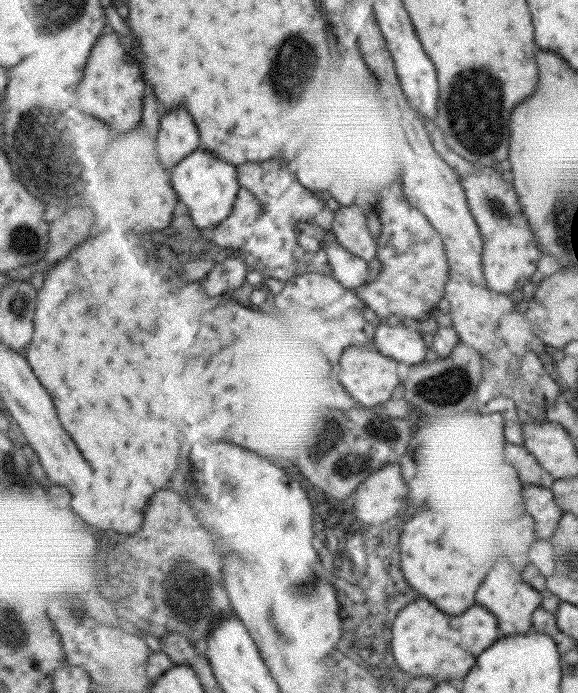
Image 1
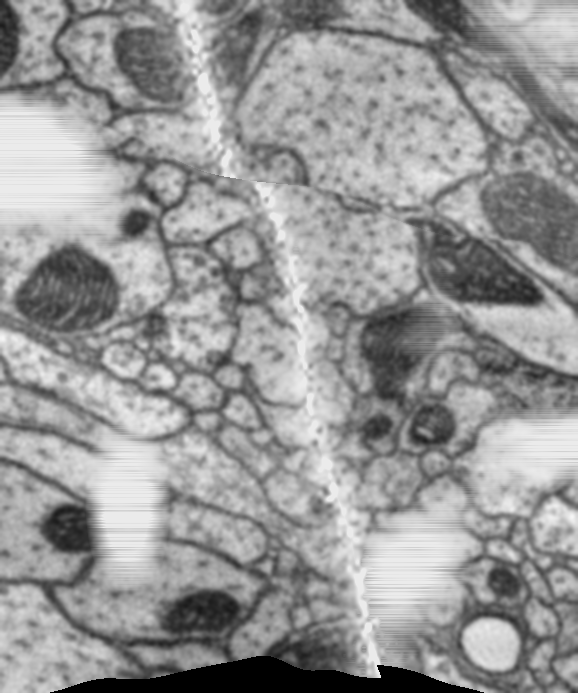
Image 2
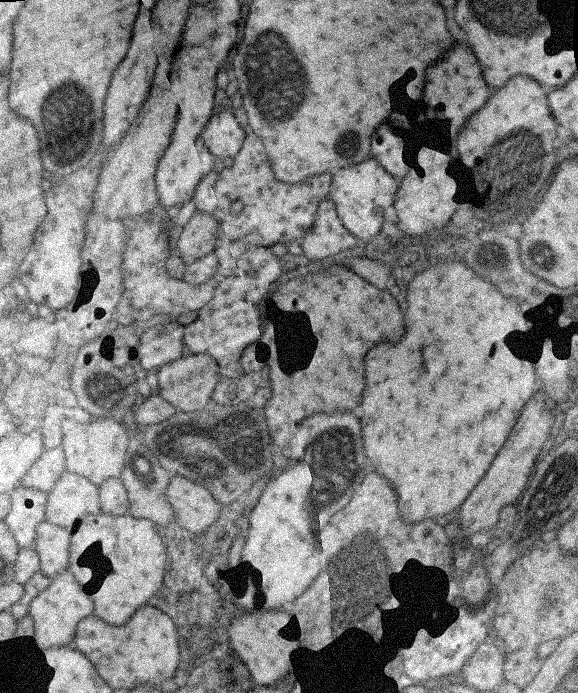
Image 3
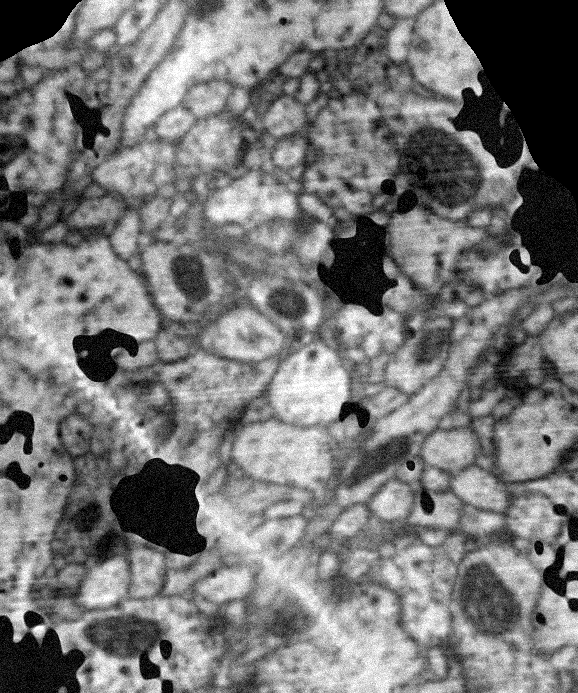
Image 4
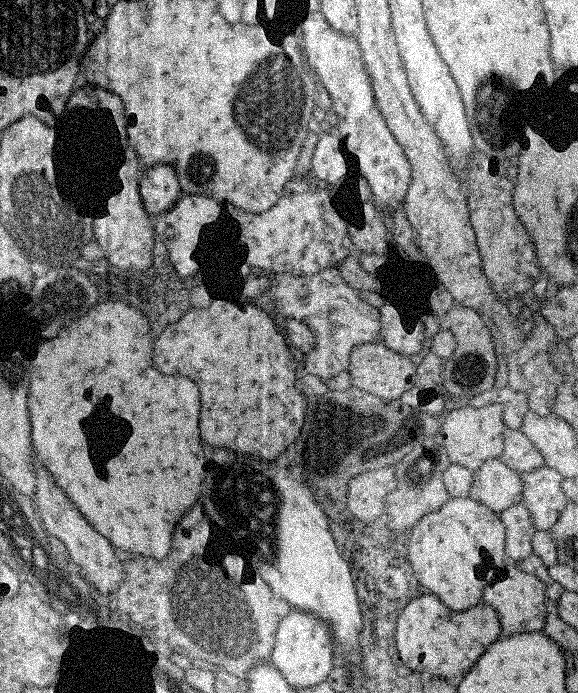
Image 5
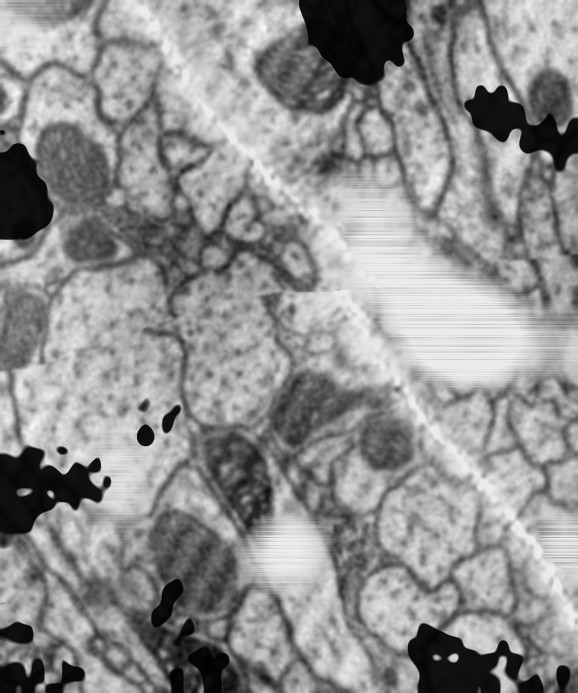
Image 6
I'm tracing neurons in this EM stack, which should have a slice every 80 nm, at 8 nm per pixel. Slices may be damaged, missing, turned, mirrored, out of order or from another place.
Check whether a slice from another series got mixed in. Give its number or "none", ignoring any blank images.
4

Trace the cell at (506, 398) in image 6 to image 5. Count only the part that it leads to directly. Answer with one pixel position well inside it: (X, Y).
(519, 452)

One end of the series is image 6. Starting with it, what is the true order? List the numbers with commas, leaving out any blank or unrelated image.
6, 2, 5, 3, 1

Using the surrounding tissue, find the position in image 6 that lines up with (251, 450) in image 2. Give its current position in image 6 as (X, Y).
(456, 258)

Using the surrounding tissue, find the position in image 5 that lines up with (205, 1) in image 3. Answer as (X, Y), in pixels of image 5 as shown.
(342, 21)

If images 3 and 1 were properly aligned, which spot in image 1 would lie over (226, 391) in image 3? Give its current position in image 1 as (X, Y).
(331, 391)

